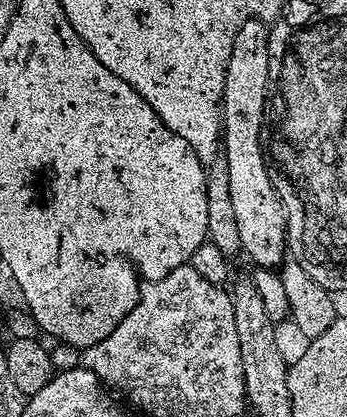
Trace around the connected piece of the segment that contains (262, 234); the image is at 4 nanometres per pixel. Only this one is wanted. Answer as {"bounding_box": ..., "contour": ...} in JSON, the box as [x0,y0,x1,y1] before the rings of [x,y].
{"bounding_box":[221,21,288,270],"contour":[[[250,21],[245,23],[237,31],[237,35],[233,39],[233,51],[229,55],[229,63],[225,71],[225,87],[223,88],[223,107],[221,110],[221,151],[229,163],[229,199],[233,199],[233,215],[237,218],[237,235],[241,235],[241,250],[251,261],[256,261],[256,266],[264,269],[274,270],[283,264],[285,254],[288,252],[287,248],[287,213],[283,209],[281,199],[277,195],[277,191],[271,182],[271,170],[269,162],[265,156],[265,145],[261,138],[265,133],[265,114],[268,107],[267,88],[265,87],[266,79],[269,76],[269,63],[273,60],[273,36],[271,37],[272,30],[261,21]]]}

